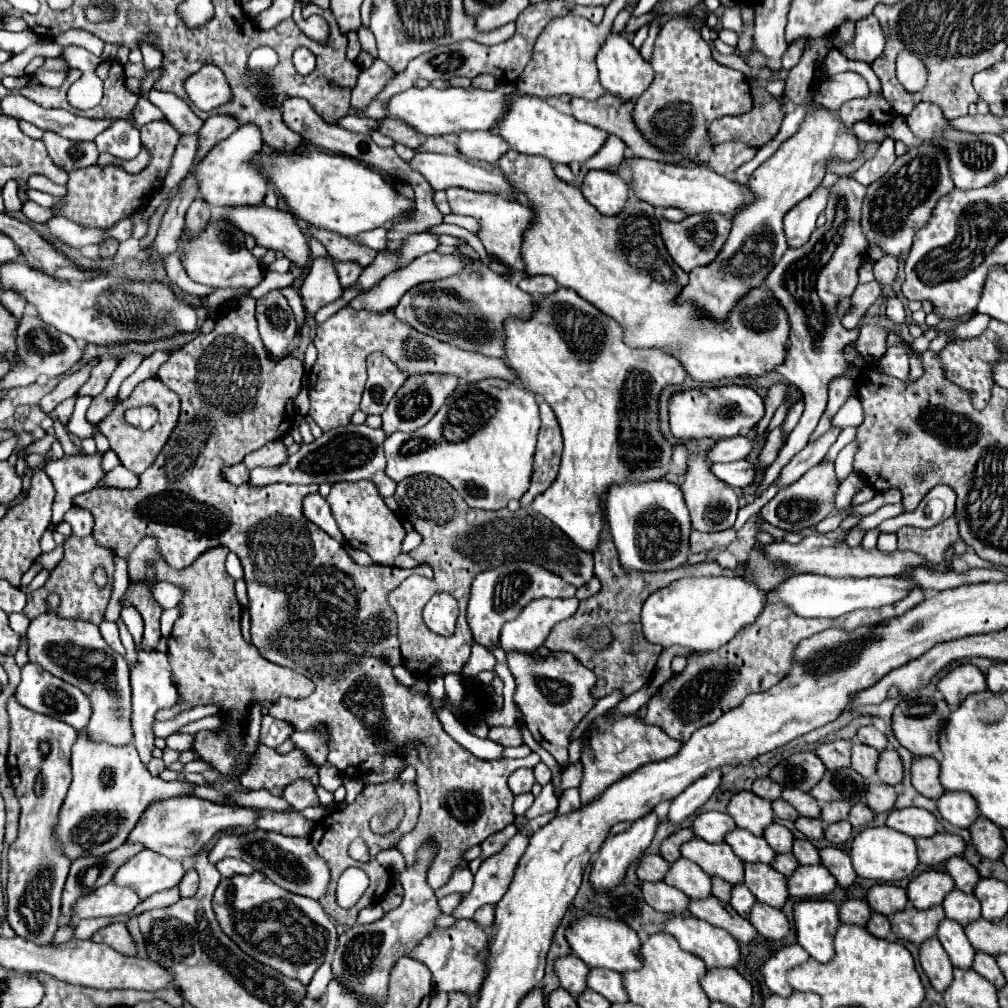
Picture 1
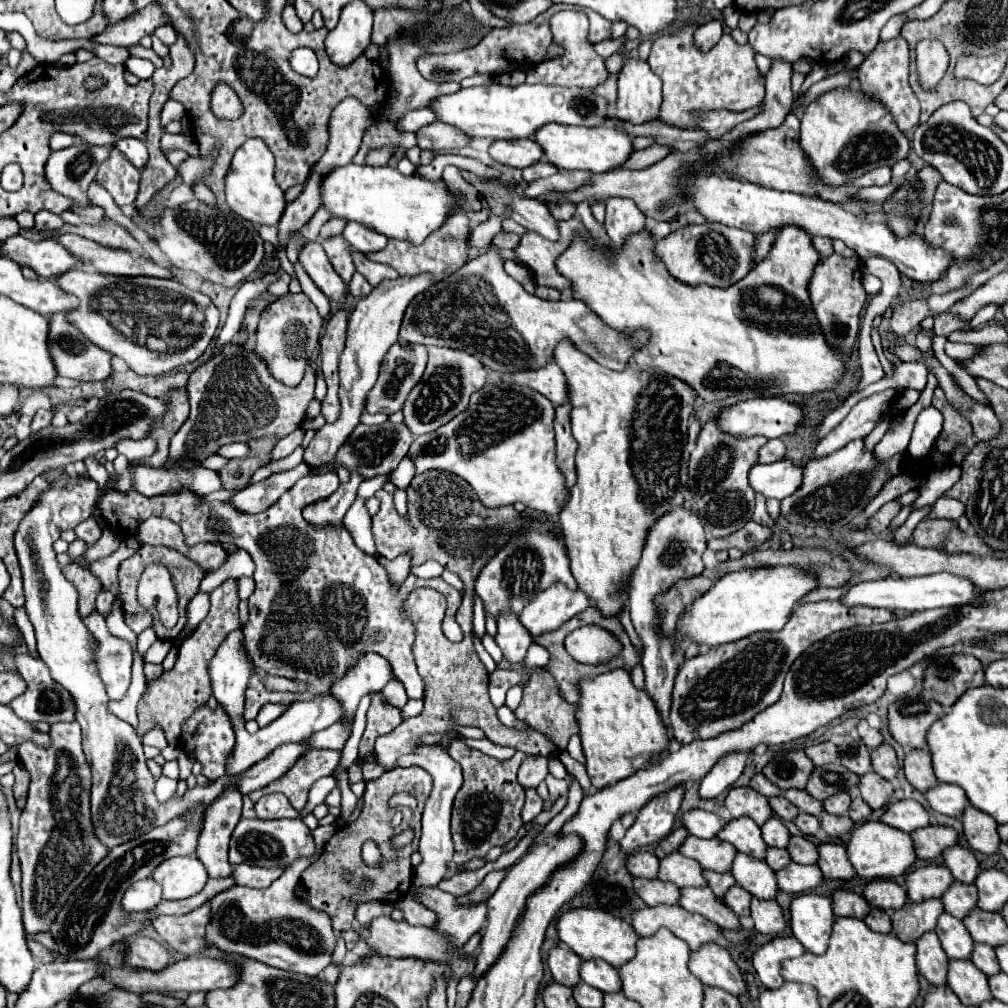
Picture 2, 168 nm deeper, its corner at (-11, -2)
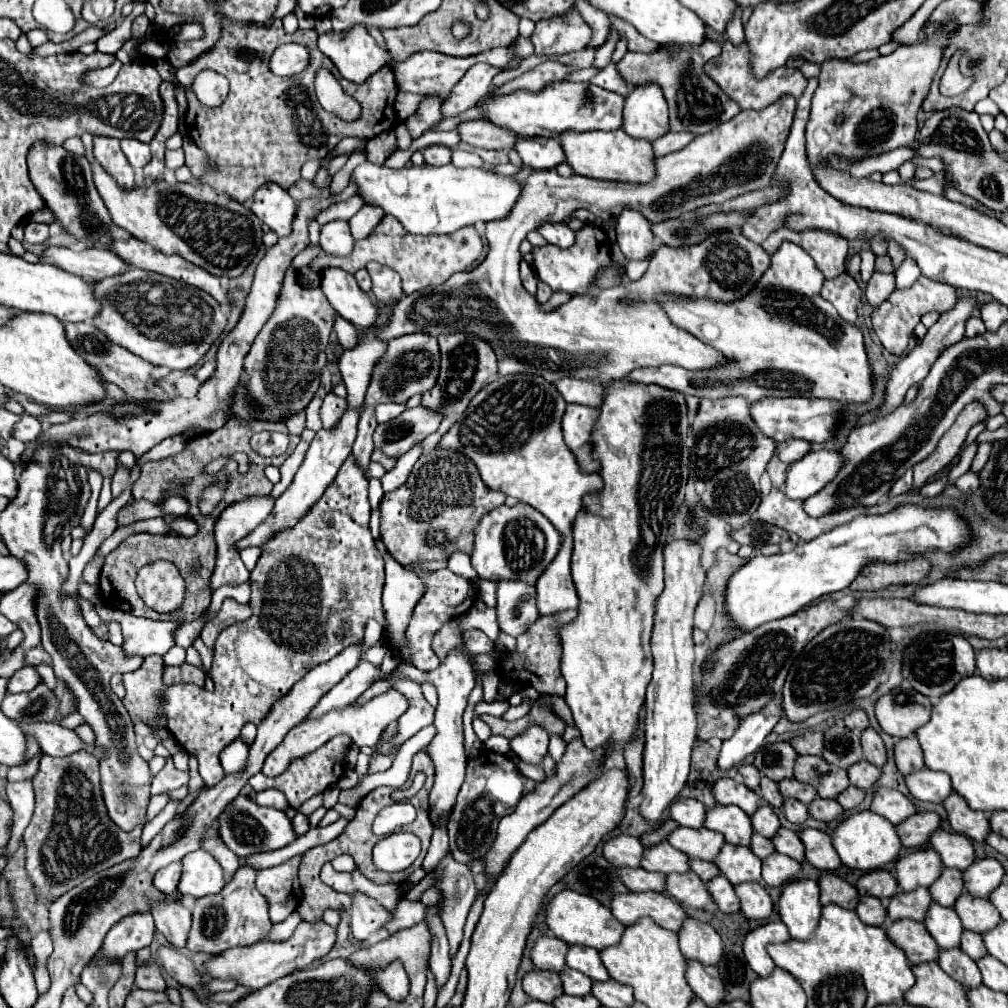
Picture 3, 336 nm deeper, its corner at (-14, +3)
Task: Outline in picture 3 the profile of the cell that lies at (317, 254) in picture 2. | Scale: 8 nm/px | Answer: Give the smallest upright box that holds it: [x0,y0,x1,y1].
[320,269,378,329]

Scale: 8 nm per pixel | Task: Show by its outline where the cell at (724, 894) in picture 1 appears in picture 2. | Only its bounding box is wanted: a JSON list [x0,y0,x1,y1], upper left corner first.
[705,872,735,898]

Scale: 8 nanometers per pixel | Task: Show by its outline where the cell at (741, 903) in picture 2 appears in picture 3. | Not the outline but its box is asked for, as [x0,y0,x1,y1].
[706,875,740,913]

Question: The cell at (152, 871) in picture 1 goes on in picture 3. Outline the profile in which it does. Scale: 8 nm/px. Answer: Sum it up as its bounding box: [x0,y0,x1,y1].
[178,849,224,897]

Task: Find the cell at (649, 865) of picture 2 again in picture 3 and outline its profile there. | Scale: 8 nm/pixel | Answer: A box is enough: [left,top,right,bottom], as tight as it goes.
[604,835,642,867]

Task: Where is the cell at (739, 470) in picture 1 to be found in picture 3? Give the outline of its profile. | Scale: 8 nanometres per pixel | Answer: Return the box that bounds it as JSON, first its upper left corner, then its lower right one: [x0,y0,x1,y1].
[786,451,844,499]

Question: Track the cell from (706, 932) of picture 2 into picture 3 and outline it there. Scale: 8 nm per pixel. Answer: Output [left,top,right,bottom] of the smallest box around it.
[610,891,688,931]

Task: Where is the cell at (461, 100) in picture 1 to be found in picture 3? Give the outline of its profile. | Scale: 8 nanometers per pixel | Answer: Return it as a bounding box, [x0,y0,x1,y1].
[480,83,624,137]

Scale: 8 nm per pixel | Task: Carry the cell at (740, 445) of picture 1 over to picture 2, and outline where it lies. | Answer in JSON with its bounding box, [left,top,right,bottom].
[757,438,785,464]

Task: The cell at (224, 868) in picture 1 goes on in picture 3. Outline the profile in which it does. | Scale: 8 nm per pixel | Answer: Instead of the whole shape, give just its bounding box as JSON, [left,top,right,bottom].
[256,857,302,923]

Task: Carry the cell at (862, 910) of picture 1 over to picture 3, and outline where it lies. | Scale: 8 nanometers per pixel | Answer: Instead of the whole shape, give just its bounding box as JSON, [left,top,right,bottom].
[818,873,858,909]

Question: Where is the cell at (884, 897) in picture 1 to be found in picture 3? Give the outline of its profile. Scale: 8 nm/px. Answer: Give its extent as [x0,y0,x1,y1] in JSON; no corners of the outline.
[856,869,898,899]

